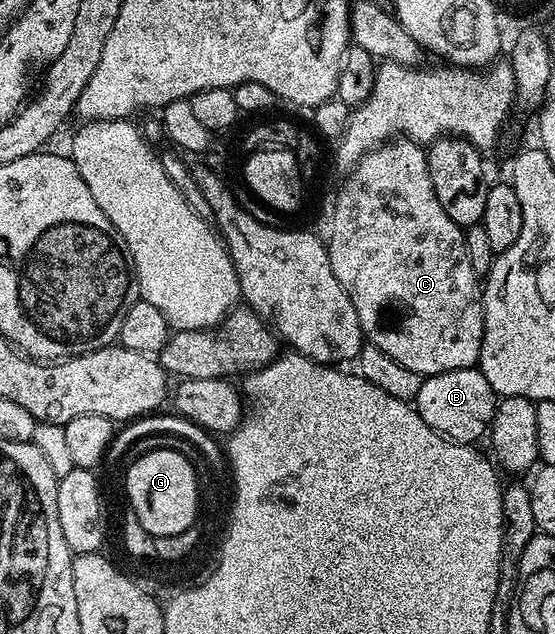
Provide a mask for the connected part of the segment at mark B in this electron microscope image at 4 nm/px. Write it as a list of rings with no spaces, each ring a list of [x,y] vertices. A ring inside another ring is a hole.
[[[477,367],[470,369],[452,369],[448,373],[427,375],[421,384],[416,396],[414,405],[422,420],[429,424],[435,431],[454,442],[461,442],[464,445],[478,442],[478,438],[489,431],[493,416],[496,414],[498,396],[493,388],[487,383],[486,378]]]

